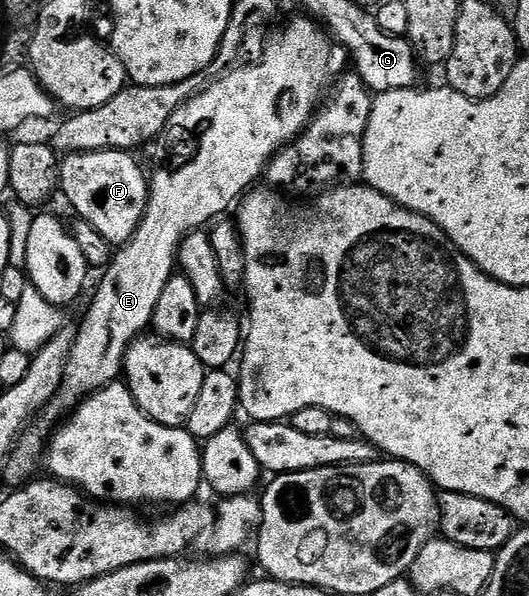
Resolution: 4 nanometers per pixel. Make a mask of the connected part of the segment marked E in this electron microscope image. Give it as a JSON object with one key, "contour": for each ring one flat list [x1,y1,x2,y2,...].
{"contour":[[304,19,291,21,274,38,273,44,266,46,258,64,226,71,195,98,179,106,175,114,171,114,167,126,155,141,157,149,153,152,153,172,151,168,148,177,149,205,145,207,141,224,133,237,112,253,107,267,100,273,101,285,85,317,77,324,77,341,71,346,61,384,43,409,47,423,56,425,62,418,68,417,86,396,106,388,122,375,126,350,138,339,139,334,144,333,141,332,144,328,148,329,152,325,155,302,159,302,163,286,167,286,175,274,177,246,182,238,188,232,204,229,210,222,224,217,221,215,228,210,229,203,231,208,234,201,252,189,262,179,269,161,285,145,297,139,305,131,306,124,313,119,322,103,323,93,331,84,329,75,333,68,329,63,333,60,334,45,318,21]]}

